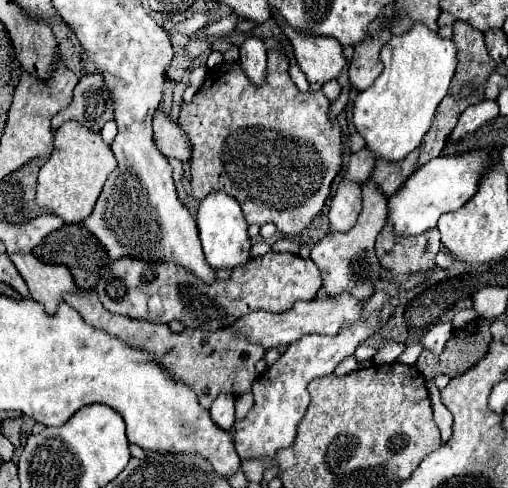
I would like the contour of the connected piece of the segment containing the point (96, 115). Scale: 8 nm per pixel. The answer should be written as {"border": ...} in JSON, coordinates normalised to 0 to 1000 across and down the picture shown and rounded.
{"border":[[[197,152],[161,156],[146,180],[138,217],[102,242],[102,262],[114,266],[130,246],[154,246],[181,266],[201,266],[201,258],[224,242],[224,209],[205,197],[217,197],[217,189]]]}

